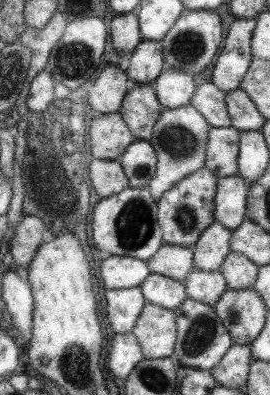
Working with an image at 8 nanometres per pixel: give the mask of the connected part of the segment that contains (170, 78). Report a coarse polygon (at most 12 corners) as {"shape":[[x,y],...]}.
{"shape":[[166,67],[152,83],[165,109],[191,103],[190,74]]}

